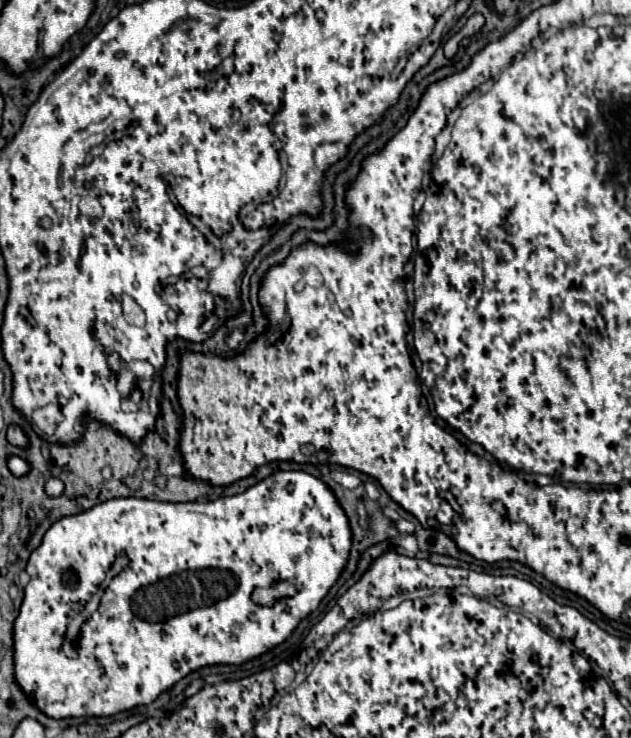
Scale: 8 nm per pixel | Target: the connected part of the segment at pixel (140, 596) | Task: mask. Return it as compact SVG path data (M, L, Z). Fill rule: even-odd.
M302 470L274 472L272 476L260 480L258 484L254 484L252 488L248 488L248 490L242 492L242 494L224 496L224 498L218 498L218 500L212 500L212 502L168 504L168 502L140 500L140 498L116 498L116 500L108 500L108 502L104 502L104 504L98 504L96 508L90 508L88 512L82 512L82 514L76 514L76 516L66 516L64 520L58 520L56 524L52 524L52 528L44 534L42 544L36 548L36 552L32 552L32 556L30 556L30 560L28 560L28 566L26 566L26 572L28 572L28 576L30 576L30 582L28 582L26 588L24 588L24 600L22 600L22 606L20 606L20 614L18 614L16 622L14 622L14 678L16 678L16 684L20 686L20 690L22 690L28 698L34 698L32 702L38 706L38 710L40 710L42 714L46 714L46 716L50 716L50 718L54 718L54 720L60 720L60 718L80 718L80 716L84 716L84 718L92 718L92 716L114 716L114 714L124 712L124 710L130 710L130 708L134 708L134 706L150 704L150 702L154 702L164 690L172 688L176 682L180 682L184 676L188 676L188 674L194 672L194 670L200 670L200 668L204 668L204 666L214 666L214 664L234 664L234 666L236 666L236 664L244 664L244 662L248 662L248 660L252 660L252 658L258 658L258 656L266 654L268 650L280 646L280 644L294 632L294 628L298 626L298 622L304 620L312 610L316 610L318 604L322 602L322 598L328 594L328 590L336 584L338 576L342 574L342 570L344 570L344 566L346 566L346 562L348 562L350 548L352 548L352 528L350 528L350 520L348 520L346 512L342 510L338 498L336 498L334 492L328 488L328 484L324 484L322 480L318 480L318 478L314 478L312 474L302 472ZM276 580L290 580L290 582L298 588L298 594L294 596L294 600L276 600L272 606L260 606L260 604L252 602L250 594L252 594L252 590L254 590L256 586L264 586L264 588L266 588L266 586L272 586ZM96 596L100 598L100 600L98 600L98 608L96 608L96 612L92 612L90 620L84 624L84 632L80 634L82 640L86 638L86 644L84 644L84 648L82 648L82 652L80 652L78 658L68 658L68 656L62 652L62 642L64 642L66 628L68 628L68 624L72 622L72 618L76 618L76 616L80 614L80 610L86 606L86 602L92 600L92 598L96 598Z

